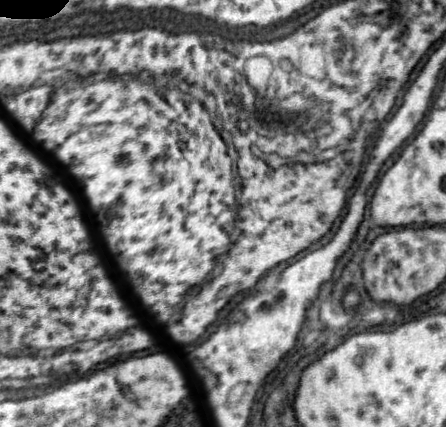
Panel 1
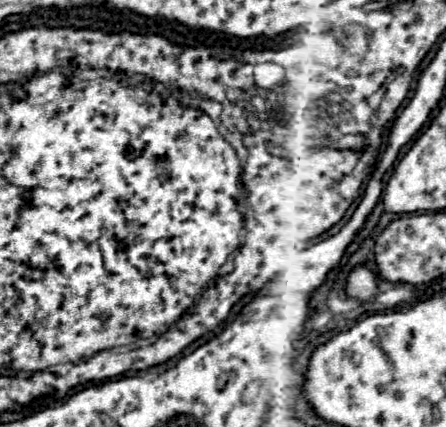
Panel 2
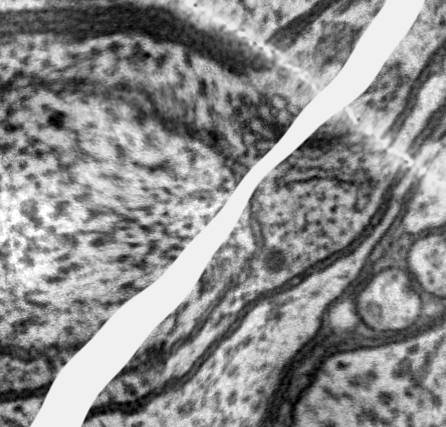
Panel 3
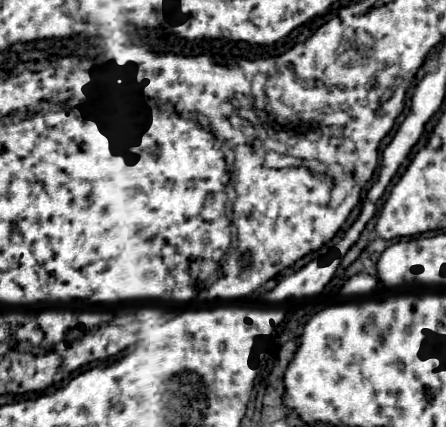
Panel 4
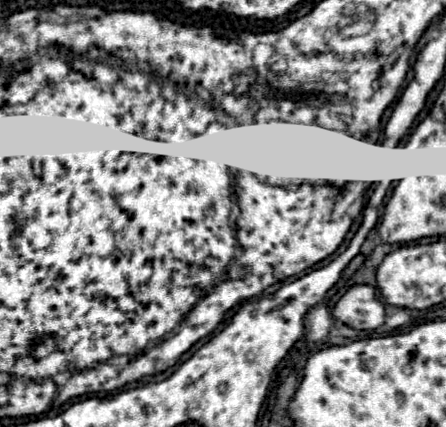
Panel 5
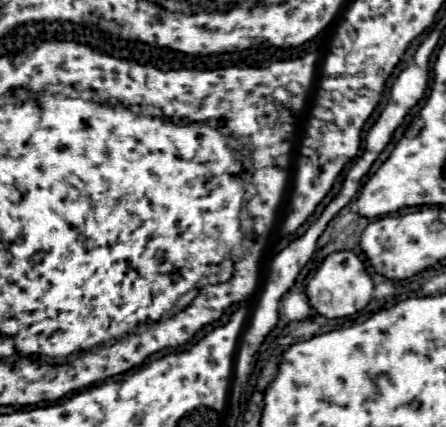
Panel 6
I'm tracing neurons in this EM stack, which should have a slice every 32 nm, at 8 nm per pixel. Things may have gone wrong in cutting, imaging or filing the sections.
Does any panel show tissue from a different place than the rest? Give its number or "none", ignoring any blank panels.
none

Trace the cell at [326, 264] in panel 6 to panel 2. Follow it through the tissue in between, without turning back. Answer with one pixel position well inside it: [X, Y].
[362, 285]

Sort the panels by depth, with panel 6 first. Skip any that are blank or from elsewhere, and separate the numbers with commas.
6, 3, 4, 5, 2, 1

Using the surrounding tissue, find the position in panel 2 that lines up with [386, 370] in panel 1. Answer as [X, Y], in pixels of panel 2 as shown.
[406, 347]

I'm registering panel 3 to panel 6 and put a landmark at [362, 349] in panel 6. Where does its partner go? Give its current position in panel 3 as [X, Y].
[409, 366]

